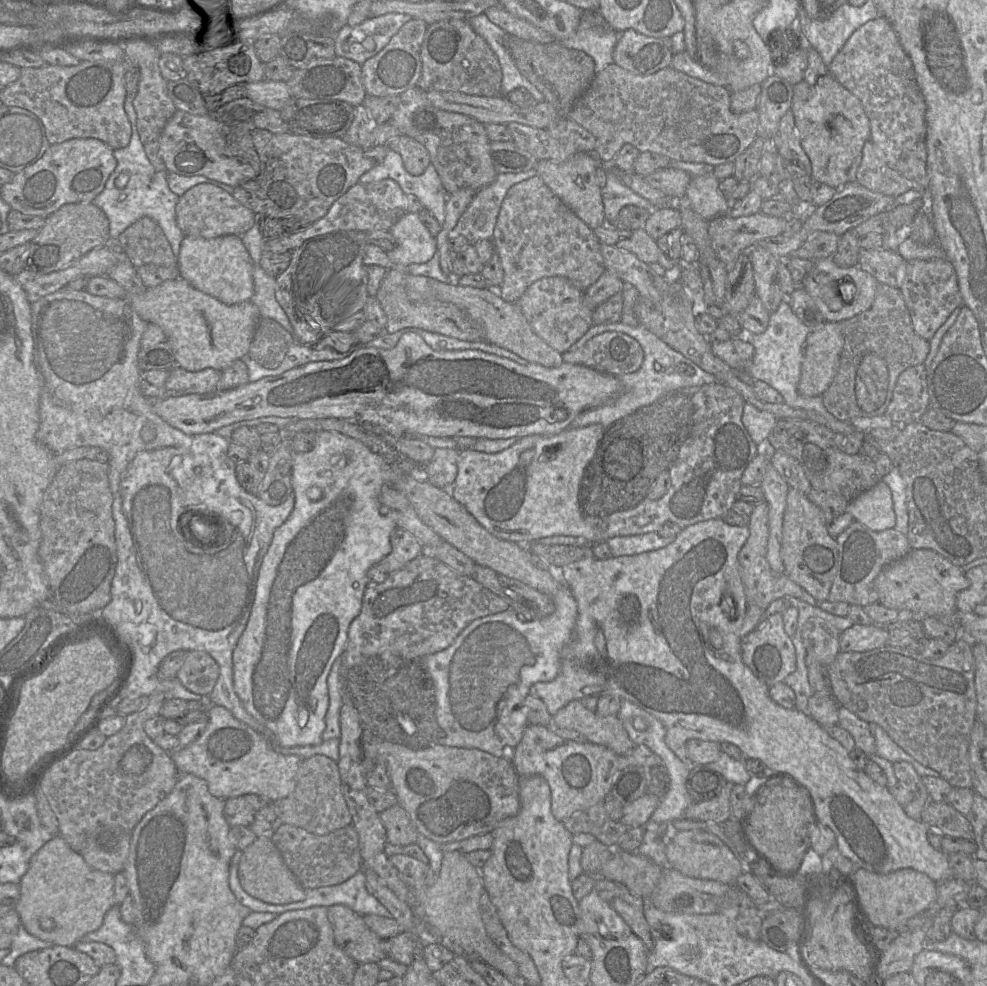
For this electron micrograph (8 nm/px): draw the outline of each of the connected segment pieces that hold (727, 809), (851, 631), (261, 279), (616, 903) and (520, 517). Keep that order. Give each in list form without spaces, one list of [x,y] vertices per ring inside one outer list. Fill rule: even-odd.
[[[727,782],[718,796],[700,803],[691,803],[685,810],[685,819],[700,822],[724,823],[731,814],[730,796],[734,784]]]
[[[853,624],[839,636],[840,652],[865,652],[887,645],[886,627],[877,624]]]
[[[254,265],[254,294],[250,301],[258,307],[261,317],[271,318],[277,321],[293,335],[294,330],[292,324],[275,296],[275,278],[277,277],[267,274],[258,265]]]
[[[618,885],[618,895],[611,902],[611,906],[649,952],[654,943],[643,913],[644,901],[641,897],[631,894],[625,886]]]
[[[592,424],[582,428],[566,428],[554,435],[529,435],[519,438],[509,448],[497,453],[473,449],[460,450],[457,476],[450,488],[452,497],[493,536],[517,542],[535,542],[541,538],[564,535],[584,537],[589,544],[600,543],[602,518],[584,516],[578,494],[585,468],[595,456],[606,428]]]

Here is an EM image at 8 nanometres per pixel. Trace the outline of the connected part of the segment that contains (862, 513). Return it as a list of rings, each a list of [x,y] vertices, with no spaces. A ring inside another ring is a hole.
[[[882,480],[850,501],[846,512],[875,532],[894,528],[896,524],[892,493]]]

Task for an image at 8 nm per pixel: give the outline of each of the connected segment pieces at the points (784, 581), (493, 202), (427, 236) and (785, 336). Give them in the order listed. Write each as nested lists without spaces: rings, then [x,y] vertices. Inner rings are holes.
[[[763,501],[757,504],[749,516],[749,538],[738,555],[740,576],[747,598],[748,606],[758,606],[763,610],[779,598],[800,599],[803,589],[795,584],[785,573],[774,572],[767,561],[769,539],[768,504]]]
[[[536,169],[520,173],[500,173],[494,181],[477,191],[473,200],[459,218],[448,238],[463,235],[474,244],[478,240],[491,240],[494,227],[507,191],[515,184],[537,175]]]
[[[406,213],[389,231],[396,240],[395,248],[387,252],[394,267],[406,268],[410,264],[428,262],[437,251],[436,238],[423,225],[418,213]]]
[[[784,300],[776,311],[770,313],[767,329],[763,333],[749,336],[749,342],[754,346],[755,352],[753,363],[748,369],[748,374],[752,379],[761,380],[780,392],[784,397],[784,403],[787,405],[793,408],[813,410],[825,419],[835,419],[827,411],[822,395],[806,397],[798,391],[804,348],[807,337],[811,332],[810,328],[797,317],[791,305]]]

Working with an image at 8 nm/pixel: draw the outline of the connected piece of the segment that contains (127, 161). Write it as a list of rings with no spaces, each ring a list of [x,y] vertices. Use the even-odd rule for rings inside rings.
[[[126,94],[124,109],[131,124],[132,134],[126,147],[115,149],[114,157],[117,165],[108,177],[104,189],[92,200],[101,208],[109,220],[109,234],[113,241],[137,219],[148,216],[154,219],[162,228],[173,254],[178,259],[180,245],[185,237],[176,222],[176,204],[179,196],[173,193],[167,183],[168,171],[157,171],[146,156],[136,126],[136,112],[133,99],[136,94]],[[121,173],[129,175],[129,180],[124,188],[117,188],[115,181]]]

